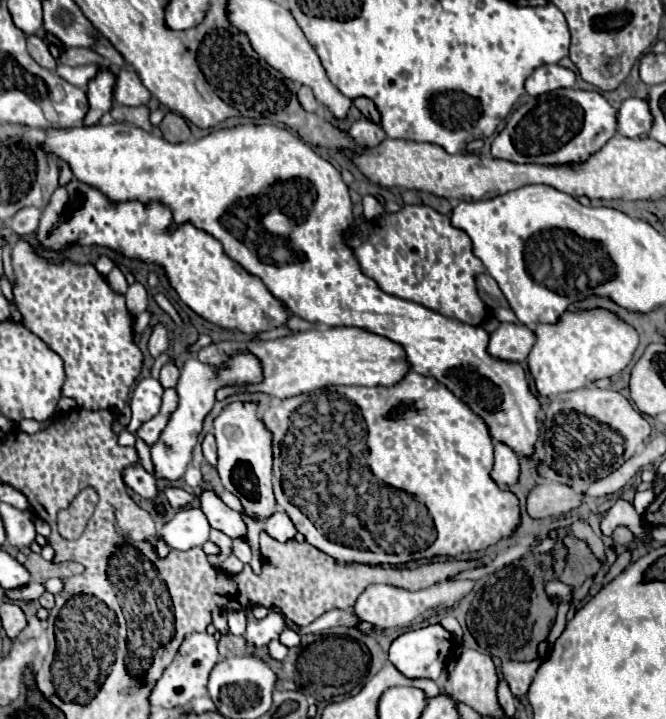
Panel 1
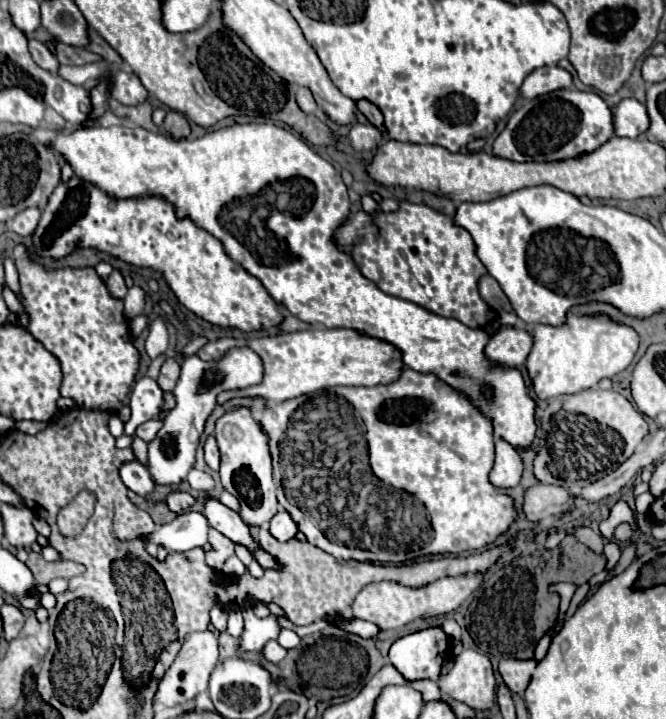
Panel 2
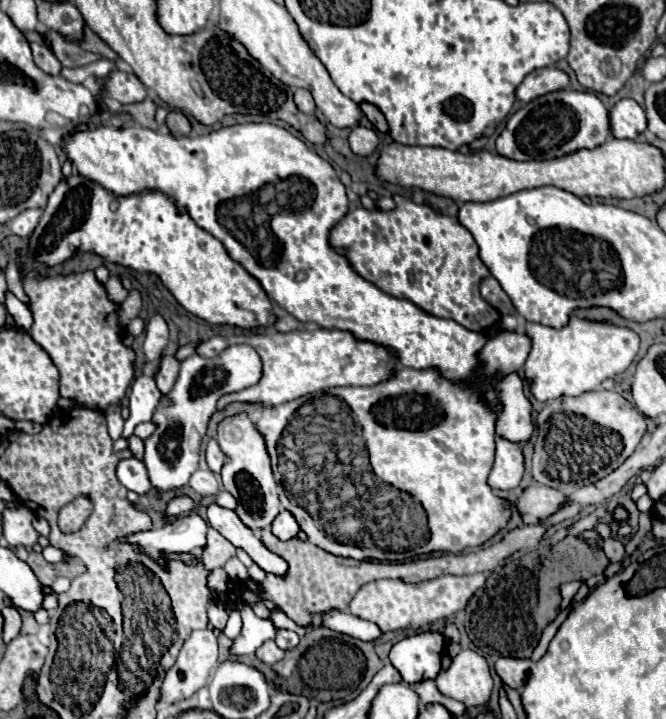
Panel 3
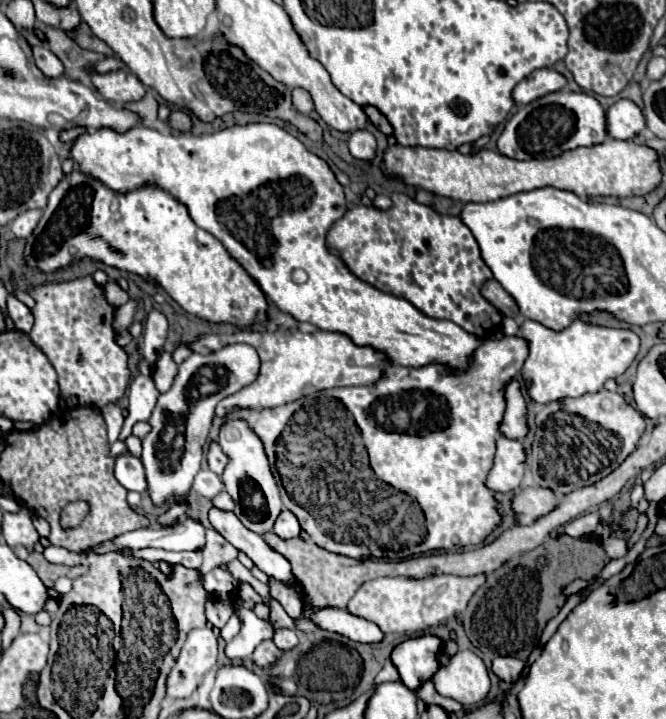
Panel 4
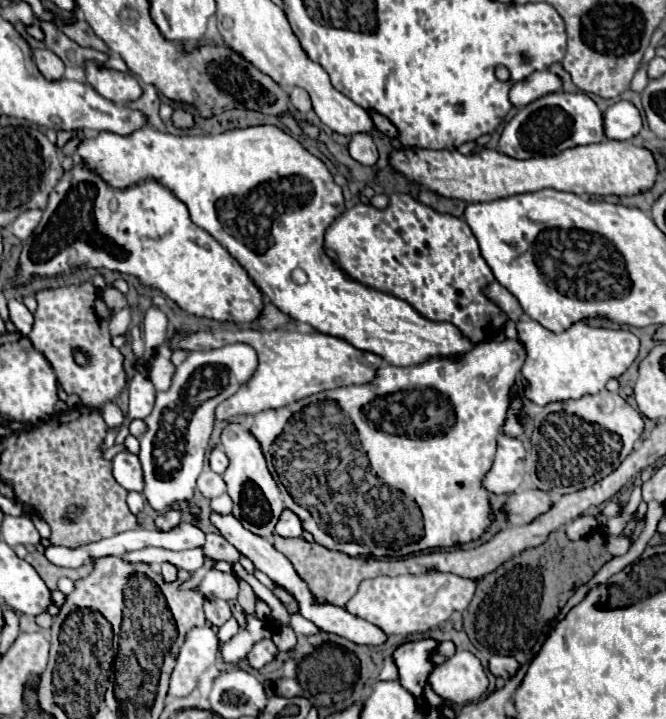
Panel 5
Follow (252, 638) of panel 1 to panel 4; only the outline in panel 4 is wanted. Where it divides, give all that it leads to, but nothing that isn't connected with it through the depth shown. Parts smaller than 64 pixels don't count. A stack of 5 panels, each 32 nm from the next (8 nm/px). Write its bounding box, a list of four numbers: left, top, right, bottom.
[226,608,274,660]

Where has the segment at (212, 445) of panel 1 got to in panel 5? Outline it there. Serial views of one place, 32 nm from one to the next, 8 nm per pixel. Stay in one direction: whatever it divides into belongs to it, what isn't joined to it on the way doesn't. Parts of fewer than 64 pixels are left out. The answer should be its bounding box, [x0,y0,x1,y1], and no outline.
[210,452,228,474]

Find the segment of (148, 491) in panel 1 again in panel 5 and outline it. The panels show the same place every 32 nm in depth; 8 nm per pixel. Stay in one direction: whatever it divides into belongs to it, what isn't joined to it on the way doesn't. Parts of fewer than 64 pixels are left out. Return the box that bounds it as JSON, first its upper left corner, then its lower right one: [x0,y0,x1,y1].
[112,450,144,492]

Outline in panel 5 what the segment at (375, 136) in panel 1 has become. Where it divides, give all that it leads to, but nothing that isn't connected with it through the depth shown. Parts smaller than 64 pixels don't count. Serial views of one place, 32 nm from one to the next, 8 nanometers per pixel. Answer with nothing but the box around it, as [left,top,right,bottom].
[348,132,378,166]

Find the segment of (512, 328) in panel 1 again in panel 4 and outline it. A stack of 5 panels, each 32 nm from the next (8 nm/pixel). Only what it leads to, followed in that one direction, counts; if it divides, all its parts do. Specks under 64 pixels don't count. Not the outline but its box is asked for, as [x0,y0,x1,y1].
[328,336,528,560]

